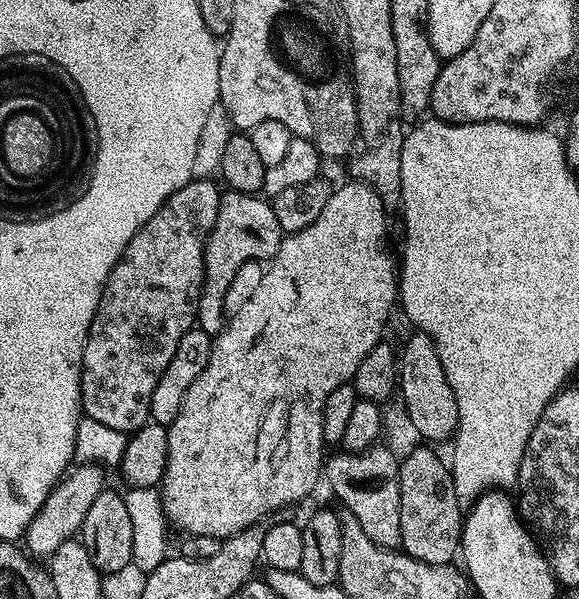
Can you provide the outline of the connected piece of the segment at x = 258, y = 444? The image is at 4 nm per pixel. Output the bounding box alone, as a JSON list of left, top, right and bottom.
[159,179,399,541]

